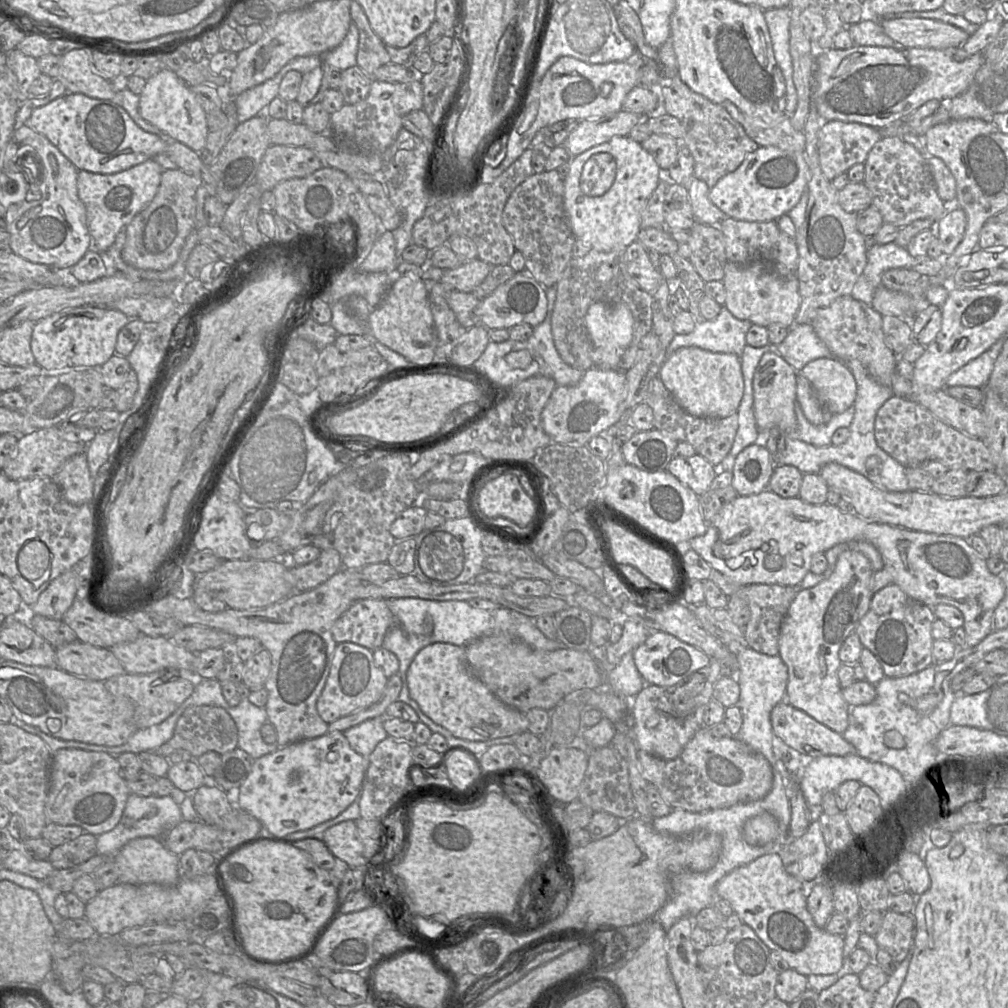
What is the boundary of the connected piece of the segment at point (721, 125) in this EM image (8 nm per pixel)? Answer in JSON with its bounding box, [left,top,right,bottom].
[657,76,759,189]

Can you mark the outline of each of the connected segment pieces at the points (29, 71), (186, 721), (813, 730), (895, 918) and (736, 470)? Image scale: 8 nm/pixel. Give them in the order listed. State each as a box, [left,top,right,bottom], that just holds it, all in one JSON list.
[[6,48,41,103],[149,706,238,759],[770,700,856,759],[874,910,915,964],[732,441,775,496]]

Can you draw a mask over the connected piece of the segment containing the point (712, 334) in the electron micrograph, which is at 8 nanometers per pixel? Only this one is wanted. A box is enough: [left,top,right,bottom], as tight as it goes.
[666,305,751,358]

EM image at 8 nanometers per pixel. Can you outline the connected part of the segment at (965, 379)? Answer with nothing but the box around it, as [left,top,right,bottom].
[946,334,1007,389]

